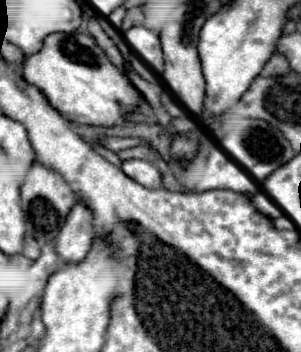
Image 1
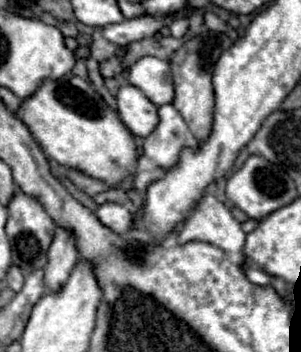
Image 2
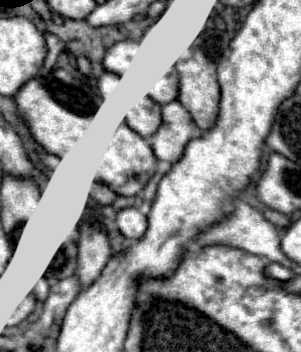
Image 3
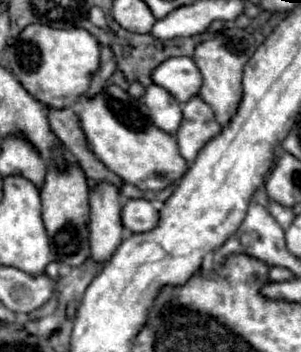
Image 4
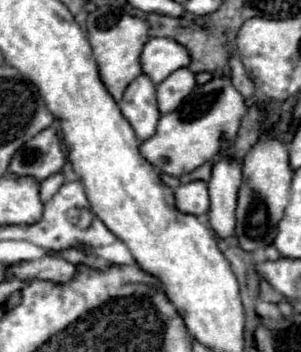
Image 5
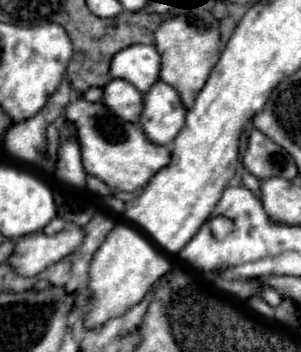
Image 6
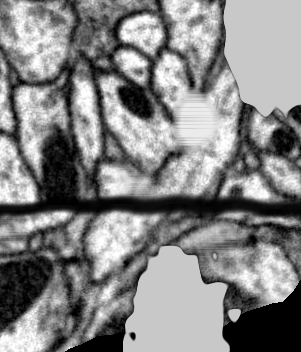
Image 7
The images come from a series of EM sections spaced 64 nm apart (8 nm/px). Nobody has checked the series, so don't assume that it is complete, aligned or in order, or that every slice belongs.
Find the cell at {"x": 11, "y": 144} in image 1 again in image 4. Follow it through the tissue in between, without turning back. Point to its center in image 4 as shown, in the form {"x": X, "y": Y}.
{"x": 18, "y": 158}

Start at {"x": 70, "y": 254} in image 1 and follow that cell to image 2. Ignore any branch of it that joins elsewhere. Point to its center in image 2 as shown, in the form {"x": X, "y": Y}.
{"x": 62, "y": 257}

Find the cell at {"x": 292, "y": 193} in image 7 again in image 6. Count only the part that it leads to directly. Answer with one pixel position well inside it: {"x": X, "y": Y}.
{"x": 285, "y": 204}

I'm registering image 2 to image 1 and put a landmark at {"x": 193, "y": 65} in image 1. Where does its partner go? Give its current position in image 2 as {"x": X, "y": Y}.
{"x": 209, "y": 97}

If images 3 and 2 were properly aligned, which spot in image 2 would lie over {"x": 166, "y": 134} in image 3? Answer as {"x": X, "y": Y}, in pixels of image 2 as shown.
{"x": 158, "y": 136}

